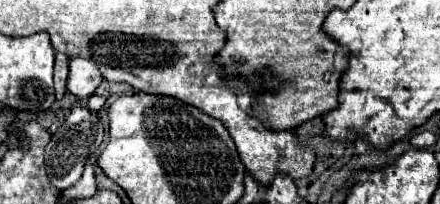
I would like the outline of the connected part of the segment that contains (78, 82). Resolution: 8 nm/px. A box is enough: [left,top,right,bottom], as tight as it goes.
[66,58,102,100]

